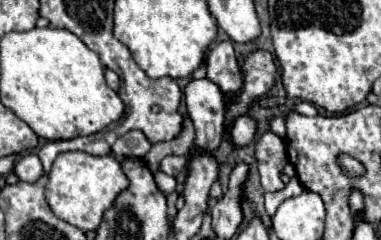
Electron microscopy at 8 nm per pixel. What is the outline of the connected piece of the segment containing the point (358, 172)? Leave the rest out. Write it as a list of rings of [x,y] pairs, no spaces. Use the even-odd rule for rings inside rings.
[[[340,154],[340,156],[338,156],[338,164],[340,164],[340,168],[344,170],[344,174],[346,174],[348,178],[364,176],[364,166],[360,162],[356,162],[356,160],[354,160],[352,156],[348,156],[348,154]]]

